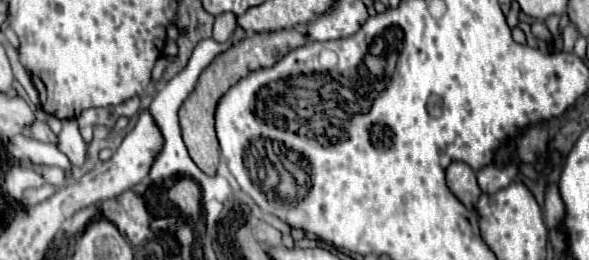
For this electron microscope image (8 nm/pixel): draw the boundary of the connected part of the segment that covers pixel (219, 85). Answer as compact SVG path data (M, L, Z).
M284 29L284 31L276 31L276 33L254 33L254 37L246 37L240 43L232 45L228 51L220 53L212 61L212 65L208 65L208 69L204 69L204 73L198 79L196 89L188 95L188 99L182 103L182 107L178 111L184 145L188 149L188 155L192 157L192 161L196 163L196 167L200 171L204 171L206 175L214 175L216 167L218 167L218 139L216 139L216 131L214 131L214 111L216 111L216 105L218 105L218 99L222 97L222 93L226 93L240 77L246 77L250 71L268 67L270 53L272 53L272 63L276 63L288 51L304 45L304 43L306 43L306 37L300 35L298 31Z

